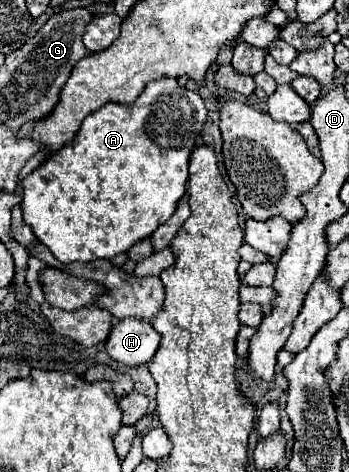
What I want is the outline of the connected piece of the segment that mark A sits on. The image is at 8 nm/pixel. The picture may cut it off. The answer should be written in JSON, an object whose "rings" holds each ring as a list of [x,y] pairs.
{"rings":[[[158,79],[148,83],[132,107],[106,103],[82,121],[72,143],[56,151],[22,181],[24,193],[20,207],[24,211],[24,223],[64,265],[74,261],[90,263],[96,259],[112,259],[126,253],[132,245],[150,237],[158,225],[174,215],[178,201],[186,193],[188,157],[200,143],[200,131],[206,117],[208,111],[200,95],[180,87],[176,79]]]}

